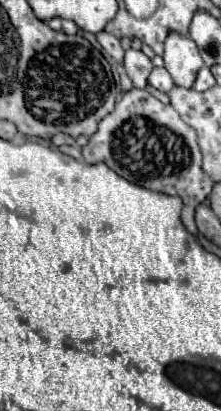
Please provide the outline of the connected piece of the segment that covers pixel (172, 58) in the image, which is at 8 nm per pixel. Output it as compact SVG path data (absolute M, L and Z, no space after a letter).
M170 33L164 43L164 67L172 75L174 83L184 89L192 89L196 81L196 71L204 65L200 59L196 43L178 33Z

